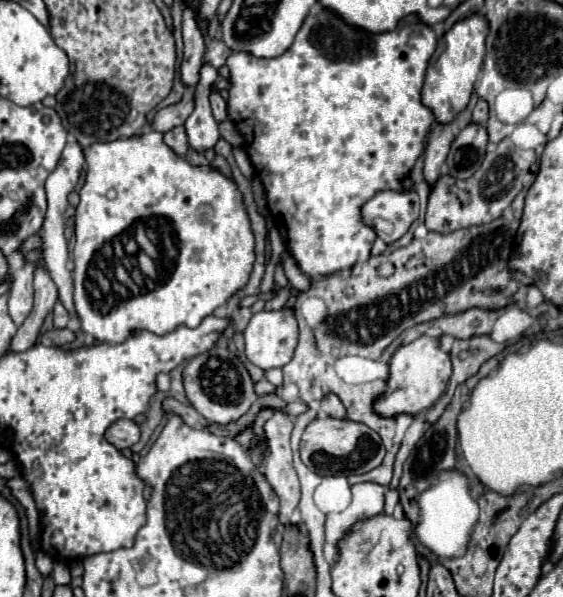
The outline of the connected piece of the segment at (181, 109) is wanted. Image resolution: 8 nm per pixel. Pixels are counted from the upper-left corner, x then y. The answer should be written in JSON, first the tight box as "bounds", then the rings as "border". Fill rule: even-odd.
{"bounds":[151,87,193,133],"border":[[[189,87],[183,95],[183,99],[177,105],[169,105],[165,109],[159,109],[151,121],[151,129],[165,133],[177,125],[183,125],[185,119],[193,111],[193,87]]]}

